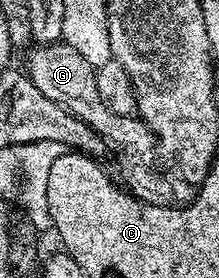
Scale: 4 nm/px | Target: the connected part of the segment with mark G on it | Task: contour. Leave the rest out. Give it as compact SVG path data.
M39 44L34 48L36 50L28 56L27 66L25 65L26 73L30 75L33 84L50 100L61 104L70 114L89 124L89 128L93 128L93 132L97 132L97 136L102 138L110 149L112 146L120 154L119 166L123 169L124 178L122 181L133 197L154 206L187 205L193 197L192 183L182 180L170 182L147 163L151 146L156 145L155 135L138 117L117 115L111 111L98 91L96 67L87 62L81 52L66 44Z

